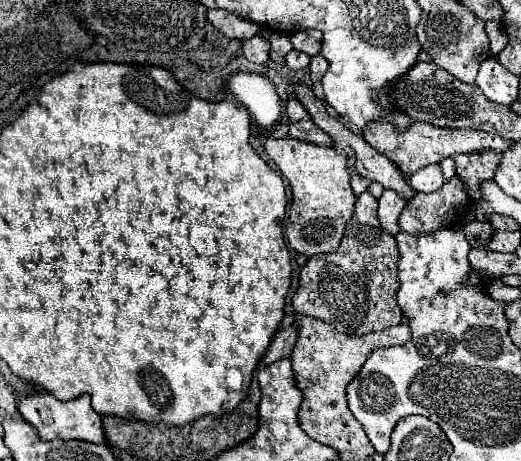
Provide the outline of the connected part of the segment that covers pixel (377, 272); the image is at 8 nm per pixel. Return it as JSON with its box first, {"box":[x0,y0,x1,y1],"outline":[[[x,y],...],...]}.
{"box":[293,193,403,335],"outline":[[[371,193],[359,195],[355,213],[347,223],[341,247],[329,255],[307,259],[299,275],[299,289],[293,295],[293,309],[333,325],[347,335],[367,335],[401,323],[403,313],[395,301],[399,291],[397,277],[399,249],[377,219],[377,199]]]}

